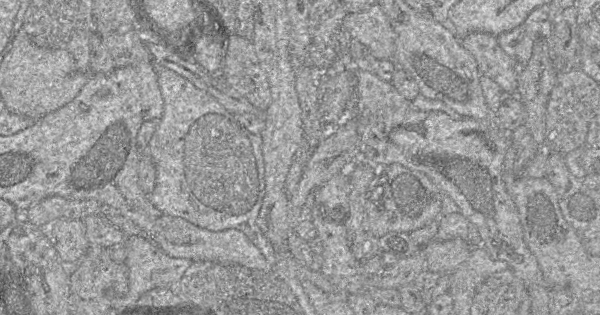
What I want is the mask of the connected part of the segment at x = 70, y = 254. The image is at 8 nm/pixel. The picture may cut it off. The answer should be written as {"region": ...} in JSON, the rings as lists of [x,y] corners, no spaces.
{"region":[[[58,219],[53,222],[51,242],[59,260],[64,264],[78,263],[89,247],[83,220]]]}

